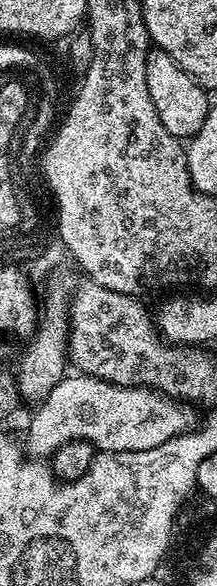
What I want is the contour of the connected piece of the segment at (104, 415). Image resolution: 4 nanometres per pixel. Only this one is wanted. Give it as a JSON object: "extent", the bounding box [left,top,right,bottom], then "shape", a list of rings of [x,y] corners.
{"extent":[25,372,201,460],"shape":[[[78,372],[64,376],[57,388],[53,388],[53,392],[49,392],[49,396],[45,396],[45,400],[38,403],[34,410],[35,415],[27,426],[25,449],[30,457],[40,460],[50,459],[57,448],[69,444],[69,440],[85,440],[99,452],[141,452],[145,448],[157,448],[157,444],[165,444],[165,440],[174,438],[176,434],[194,430],[201,422],[200,411],[192,403],[180,402],[178,398],[162,394],[152,386],[118,386]]]}

